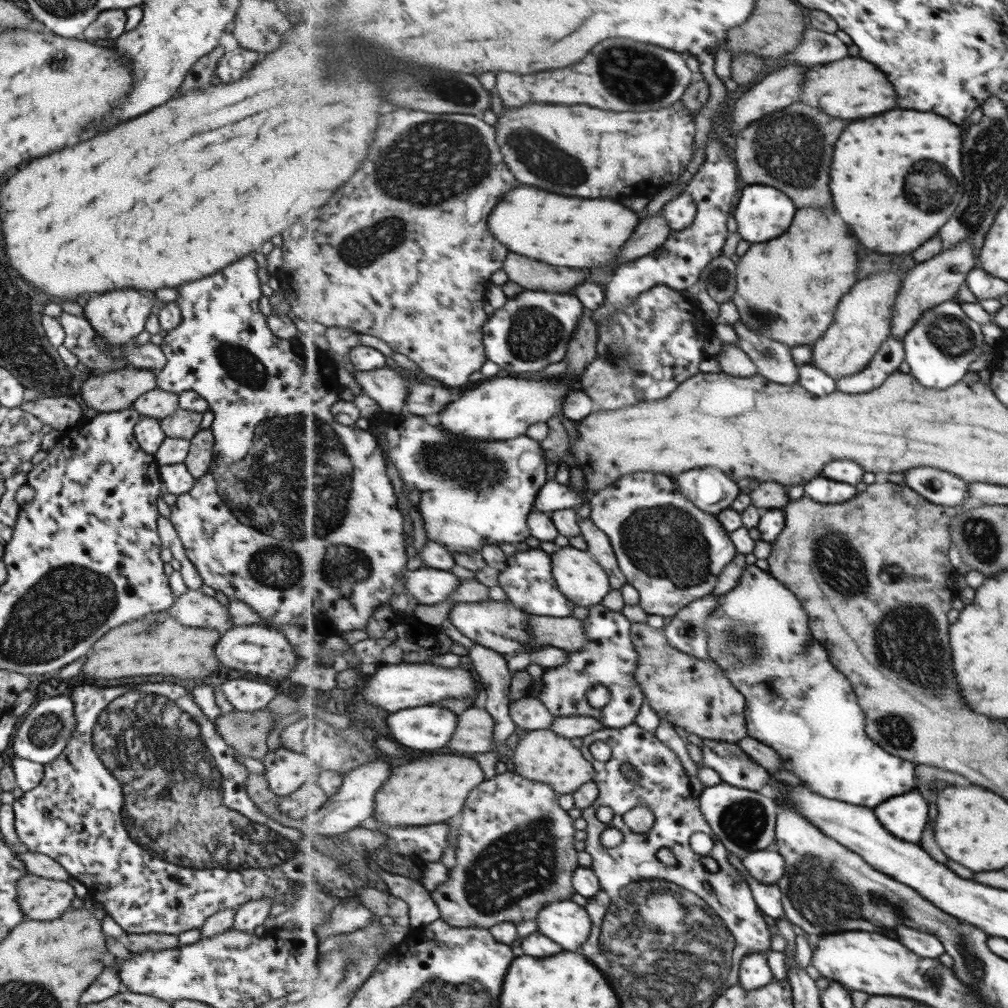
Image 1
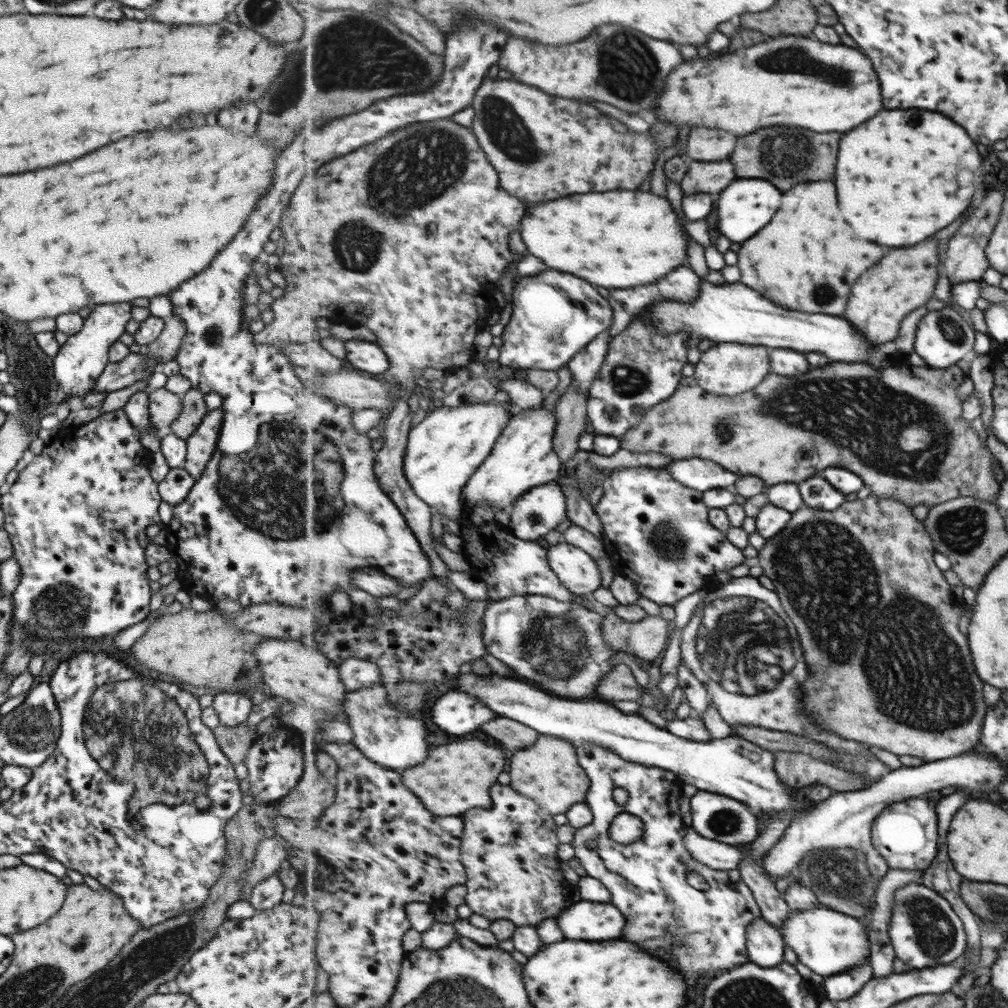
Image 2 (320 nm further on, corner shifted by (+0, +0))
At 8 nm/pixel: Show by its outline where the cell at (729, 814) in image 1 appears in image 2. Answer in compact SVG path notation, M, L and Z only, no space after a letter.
M698 791L690 802L692 827L705 838L737 846L751 843L760 834L758 815L744 802L709 791Z

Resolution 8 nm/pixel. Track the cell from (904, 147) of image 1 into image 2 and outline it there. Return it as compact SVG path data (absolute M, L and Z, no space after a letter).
M883 110L877 114L877 118L871 118L865 122L865 126L857 126L857 130L849 132L841 140L841 152L839 152L839 164L837 164L837 188L839 188L839 198L841 198L841 212L845 218L849 218L849 224L861 234L861 238L879 242L881 246L891 246L891 248L903 248L903 246L915 246L927 240L929 236L937 234L939 230L947 228L953 224L961 214L969 208L969 202L973 198L973 192L979 190L983 182L983 170L981 170L981 156L975 150L975 144L971 142L967 130L953 122L951 118L939 114L939 112L929 112L929 110Z

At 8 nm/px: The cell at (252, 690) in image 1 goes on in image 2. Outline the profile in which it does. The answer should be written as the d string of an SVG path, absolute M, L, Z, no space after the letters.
M243 693L216 694L210 705L220 724L225 726L243 723L252 706L251 698Z

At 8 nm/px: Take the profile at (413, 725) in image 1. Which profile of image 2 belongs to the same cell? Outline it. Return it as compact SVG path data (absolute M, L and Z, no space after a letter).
M452 689L436 700L431 718L441 730L461 736L479 730L483 724L495 720L497 714L474 694Z

